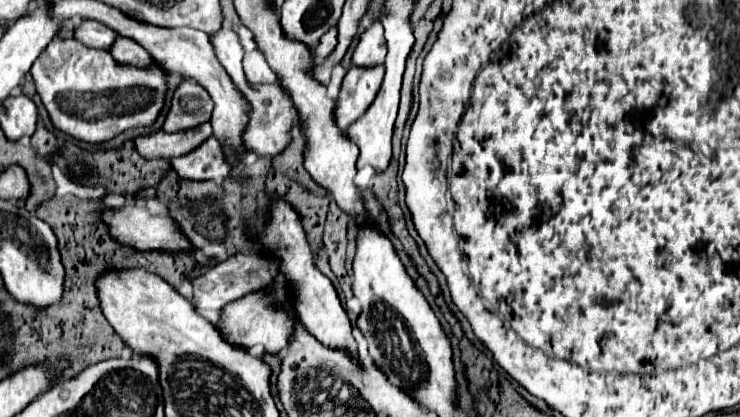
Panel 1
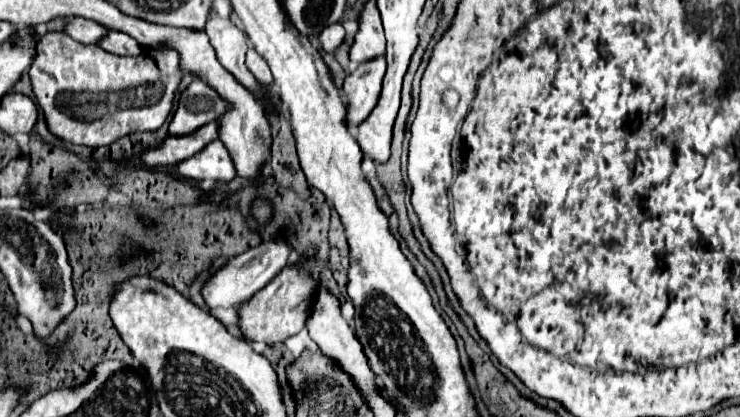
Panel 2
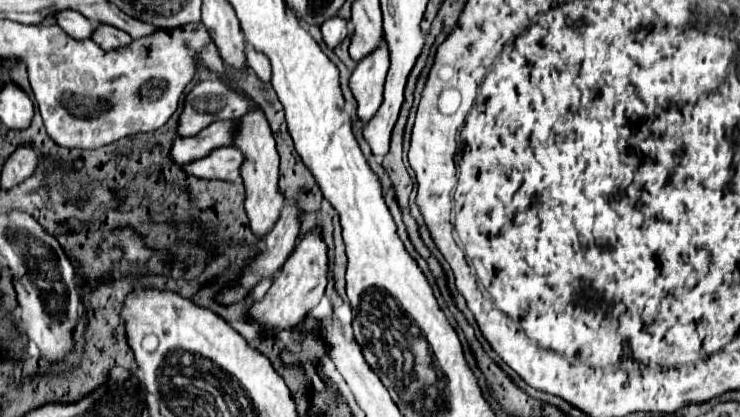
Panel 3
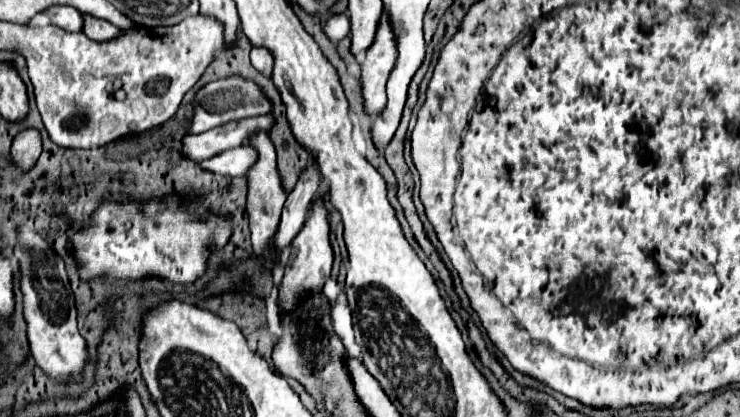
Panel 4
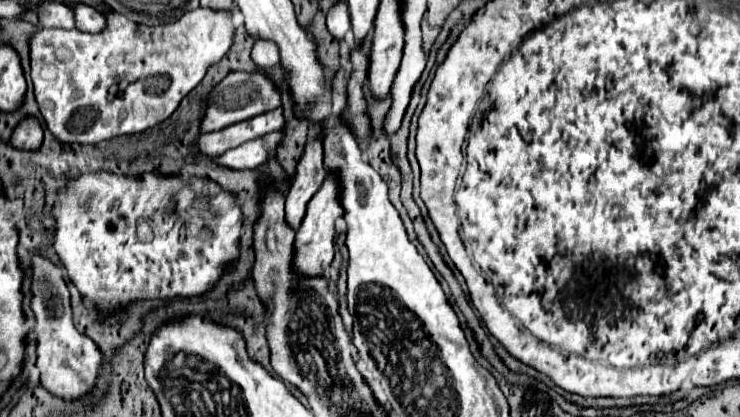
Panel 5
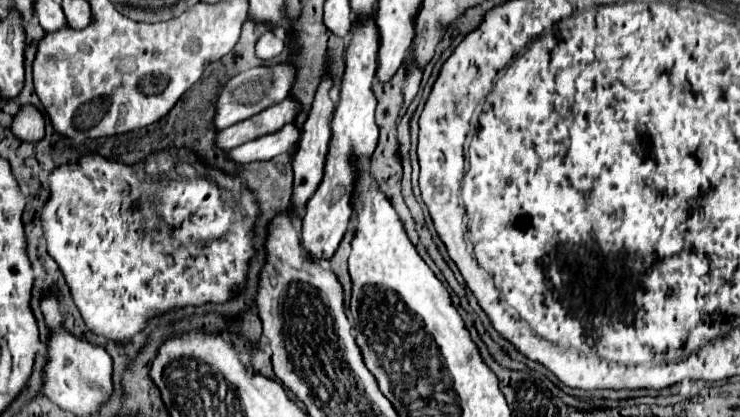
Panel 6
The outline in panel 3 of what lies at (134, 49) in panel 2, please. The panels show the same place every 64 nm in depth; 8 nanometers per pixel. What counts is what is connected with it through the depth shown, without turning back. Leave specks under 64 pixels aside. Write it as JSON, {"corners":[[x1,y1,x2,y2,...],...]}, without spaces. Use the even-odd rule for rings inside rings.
{"corners":[[74,10,58,12,56,20,58,20,58,26,60,26,66,34,70,34,72,38,76,38,76,40,86,40,86,38,90,38,90,34,94,32,94,26,96,26,94,22,90,22,88,18,82,18,82,14,78,14,78,12,74,12],[100,24,96,28,96,32,92,34,92,40,104,50,116,50,118,46,128,46,132,42,132,38,126,32,114,26,106,26,106,24]]}

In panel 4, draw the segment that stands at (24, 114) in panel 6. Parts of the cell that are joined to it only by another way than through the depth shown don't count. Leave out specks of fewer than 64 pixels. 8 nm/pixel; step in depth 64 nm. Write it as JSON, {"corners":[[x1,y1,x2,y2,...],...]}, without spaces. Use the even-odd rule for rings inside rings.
{"corners":[[22,130,14,138,10,162,14,162,18,170,32,170,40,152,42,152,42,142,40,142,38,130]]}

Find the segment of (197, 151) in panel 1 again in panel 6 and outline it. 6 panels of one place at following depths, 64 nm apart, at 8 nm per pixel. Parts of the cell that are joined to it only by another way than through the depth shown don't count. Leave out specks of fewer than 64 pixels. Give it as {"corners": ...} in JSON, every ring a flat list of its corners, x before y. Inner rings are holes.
{"corners":[[286,124,274,134,266,134,262,138,250,140,234,150,228,152,228,158,236,164,248,164,248,162,258,162,258,160,270,160,278,154,288,152,300,138,300,132,294,124]]}

